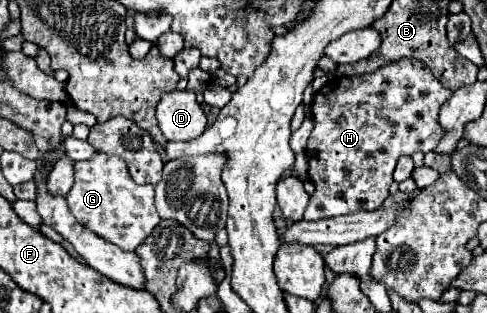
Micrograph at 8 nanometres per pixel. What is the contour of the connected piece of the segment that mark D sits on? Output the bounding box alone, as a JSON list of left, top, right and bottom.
[157,90,207,142]

